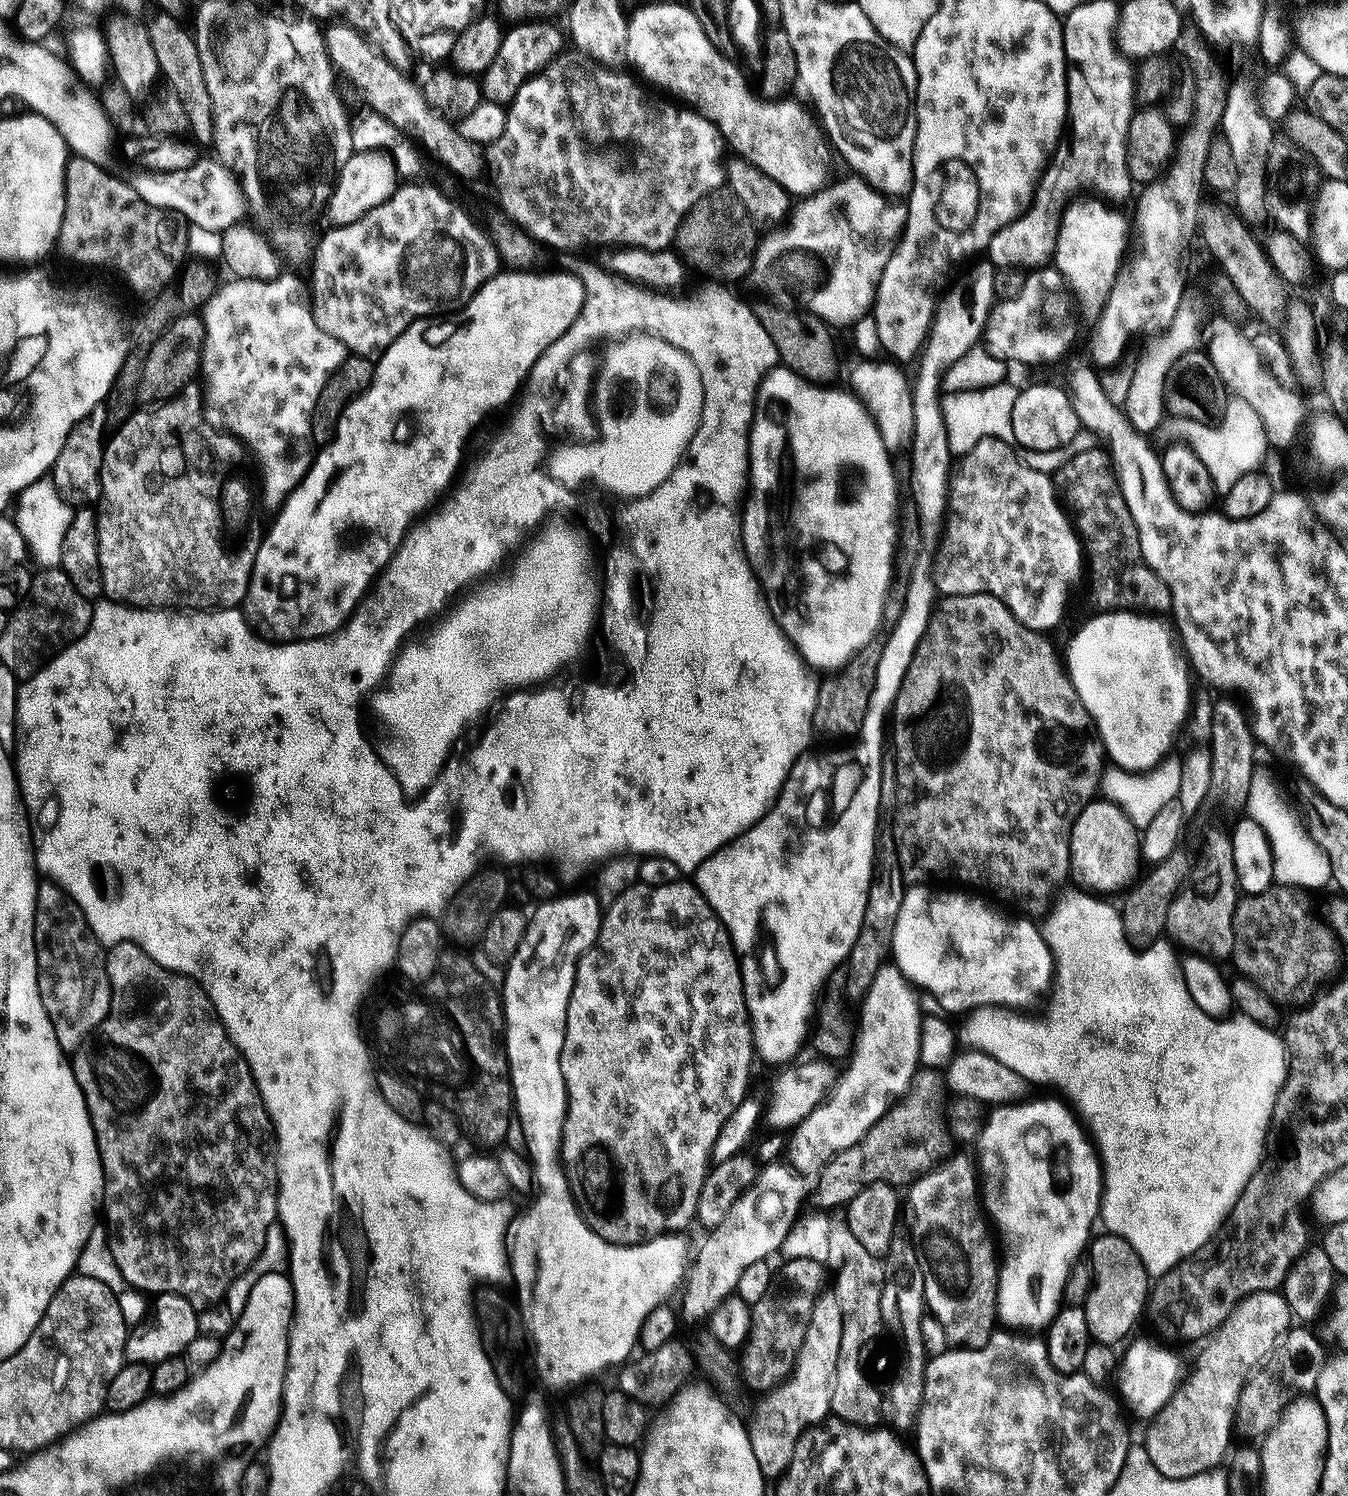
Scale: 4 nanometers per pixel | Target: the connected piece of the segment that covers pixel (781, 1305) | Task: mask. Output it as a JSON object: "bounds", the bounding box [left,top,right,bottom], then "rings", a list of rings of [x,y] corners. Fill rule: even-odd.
{"bounds":[738,1258,825,1394],"rings":[[[810,1258],[785,1259],[780,1272],[775,1273],[774,1279],[764,1295],[757,1295],[755,1301],[760,1303],[760,1308],[754,1304],[751,1305],[752,1325],[749,1327],[747,1343],[743,1347],[742,1354],[738,1363],[740,1371],[746,1377],[746,1384],[753,1388],[759,1394],[768,1394],[780,1387],[780,1385],[792,1375],[792,1369],[798,1358],[799,1348],[806,1338],[806,1330],[810,1326],[812,1317],[812,1308],[816,1305],[818,1297],[825,1291],[824,1264],[814,1262]]]}

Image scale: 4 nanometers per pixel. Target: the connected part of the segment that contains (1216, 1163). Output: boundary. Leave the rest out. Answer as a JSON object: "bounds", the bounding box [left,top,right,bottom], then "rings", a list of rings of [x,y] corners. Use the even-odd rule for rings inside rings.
{"bounds":[958,904,1286,1278],"rings":[[[1100,904],[1096,908],[1096,928],[1047,928],[1043,929],[1044,941],[1052,952],[1054,965],[1054,996],[1056,1005],[1052,1012],[1056,1015],[1053,1024],[1042,1024],[1031,1020],[1028,1014],[1017,1014],[1006,1008],[974,1008],[963,1017],[964,1025],[958,1028],[958,1040],[965,1049],[975,1050],[1010,1066],[1025,1082],[1053,1084],[1065,1092],[1071,1107],[1086,1125],[1091,1139],[1096,1145],[1100,1158],[1102,1187],[1100,1190],[1099,1219],[1109,1233],[1118,1238],[1126,1238],[1134,1246],[1134,1254],[1142,1258],[1149,1277],[1159,1278],[1183,1260],[1190,1260],[1201,1248],[1209,1247],[1214,1237],[1223,1229],[1229,1212],[1238,1202],[1246,1182],[1258,1170],[1260,1159],[1264,1157],[1264,1139],[1268,1136],[1268,1123],[1272,1117],[1272,1107],[1276,1095],[1284,1084],[1286,1053],[1284,1042],[1265,1025],[1236,1014],[1231,1018],[1217,1018],[1203,1012],[1190,998],[1186,982],[1180,974],[1177,957],[1172,957],[1173,945],[1167,939],[1153,940],[1151,944],[1137,950],[1124,932],[1120,908],[1112,904]]]}

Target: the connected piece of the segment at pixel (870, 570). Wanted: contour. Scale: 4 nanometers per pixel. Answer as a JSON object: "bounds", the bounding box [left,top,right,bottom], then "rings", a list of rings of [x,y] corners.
{"bounds":[739,366,896,674],"rings":[[[783,366],[771,368],[765,376],[763,382],[760,384],[760,389],[756,391],[756,412],[752,415],[752,428],[748,432],[748,480],[746,483],[746,495],[742,500],[742,511],[739,513],[740,520],[740,547],[744,550],[744,557],[748,560],[748,565],[752,567],[752,573],[756,575],[756,583],[759,585],[763,600],[767,608],[776,620],[777,626],[784,632],[784,637],[789,641],[795,649],[797,655],[804,661],[809,669],[821,668],[822,671],[828,672],[824,674],[832,674],[844,667],[852,659],[861,655],[865,651],[864,647],[871,642],[876,636],[876,631],[880,628],[880,623],[885,623],[886,609],[888,607],[888,598],[894,587],[892,581],[892,571],[896,568],[896,472],[892,469],[893,458],[889,450],[882,442],[882,434],[879,433],[878,426],[872,420],[871,414],[864,407],[863,402],[857,399],[851,391],[845,390],[843,392],[840,388],[832,388],[836,386],[825,386],[820,382],[813,382],[802,379],[797,372],[791,372],[790,369]]]}

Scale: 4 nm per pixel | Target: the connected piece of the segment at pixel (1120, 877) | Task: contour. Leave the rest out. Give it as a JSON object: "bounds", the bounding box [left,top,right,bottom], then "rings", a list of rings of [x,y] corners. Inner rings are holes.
{"bounds":[1070,798,1141,894],"rings":[[[1093,798],[1076,815],[1070,834],[1071,879],[1076,879],[1081,889],[1092,894],[1127,889],[1133,881],[1136,862],[1141,859],[1140,840],[1141,833],[1118,805],[1103,798]]]}

